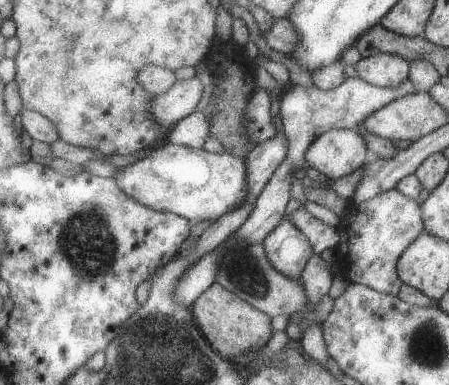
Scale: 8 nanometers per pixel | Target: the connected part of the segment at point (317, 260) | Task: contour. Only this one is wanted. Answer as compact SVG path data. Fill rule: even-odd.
M320 254L314 255L304 271L304 284L311 297L312 303L320 303L328 296L334 285L334 271L332 263Z

